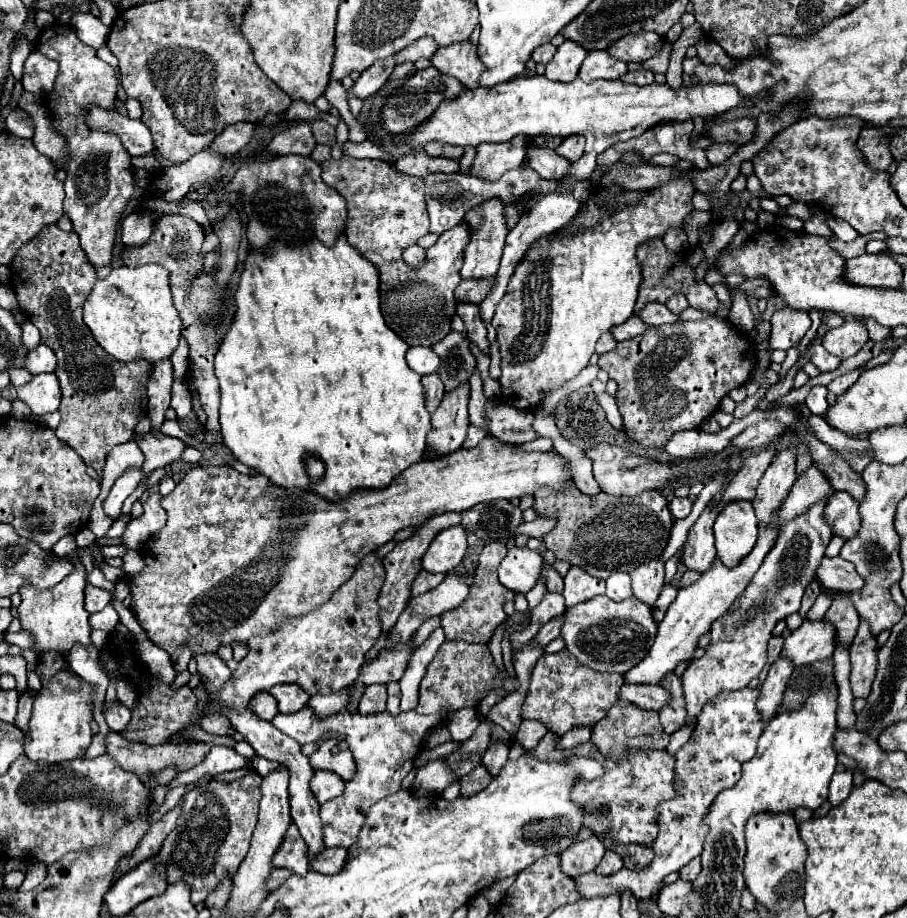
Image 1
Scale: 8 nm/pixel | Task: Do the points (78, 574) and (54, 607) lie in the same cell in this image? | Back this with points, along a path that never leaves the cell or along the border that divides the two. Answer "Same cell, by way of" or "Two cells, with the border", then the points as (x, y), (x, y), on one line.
Same cell, by way of (56, 607)

